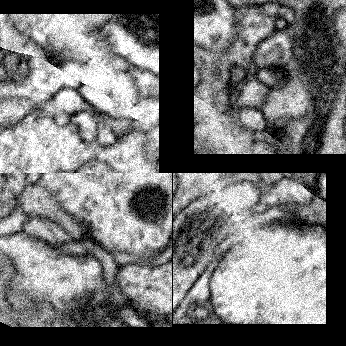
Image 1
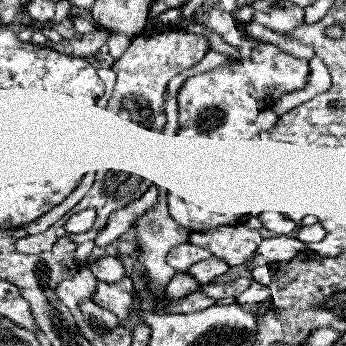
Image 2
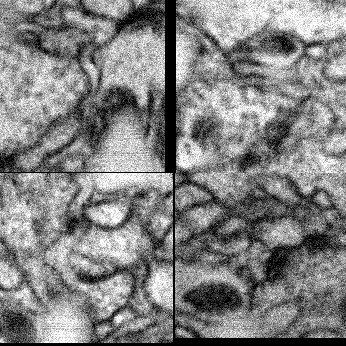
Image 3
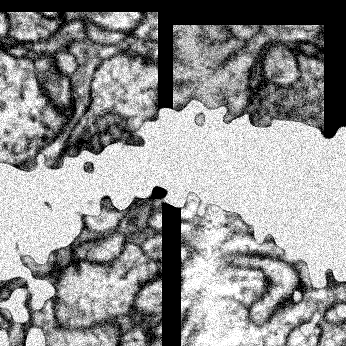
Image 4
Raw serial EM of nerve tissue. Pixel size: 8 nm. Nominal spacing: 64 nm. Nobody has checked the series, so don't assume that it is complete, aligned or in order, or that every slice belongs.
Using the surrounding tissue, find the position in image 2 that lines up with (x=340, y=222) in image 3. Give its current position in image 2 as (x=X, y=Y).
(x=330, y=239)

